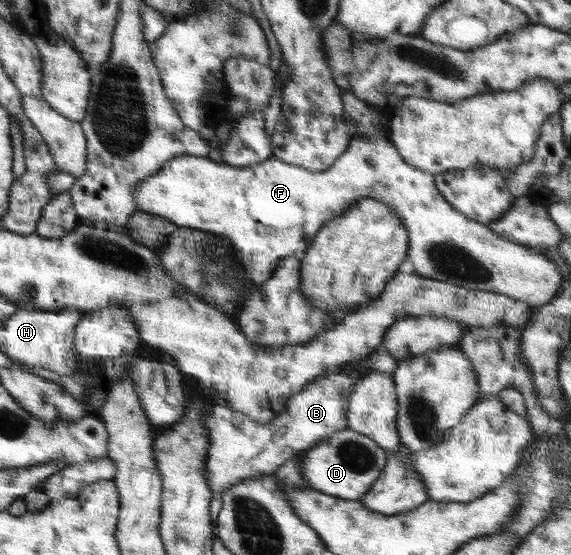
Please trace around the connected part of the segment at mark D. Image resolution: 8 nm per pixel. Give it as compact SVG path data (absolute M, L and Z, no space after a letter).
M343 429L305 450L301 472L313 490L346 500L358 500L378 479L388 459L388 451L378 446L370 437L352 429Z

